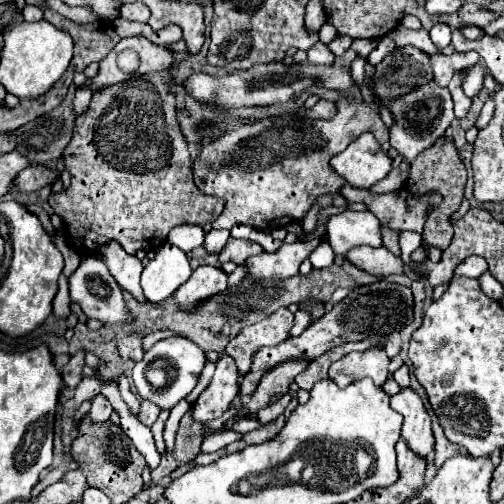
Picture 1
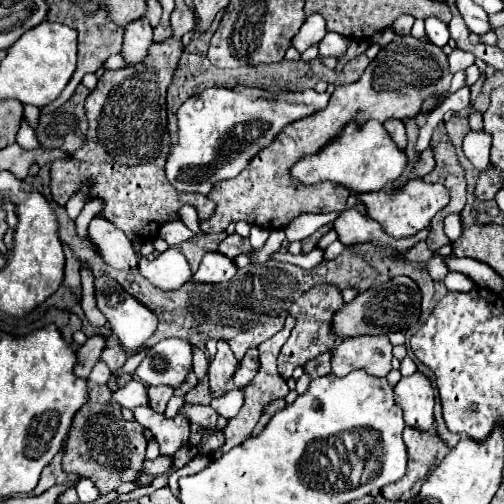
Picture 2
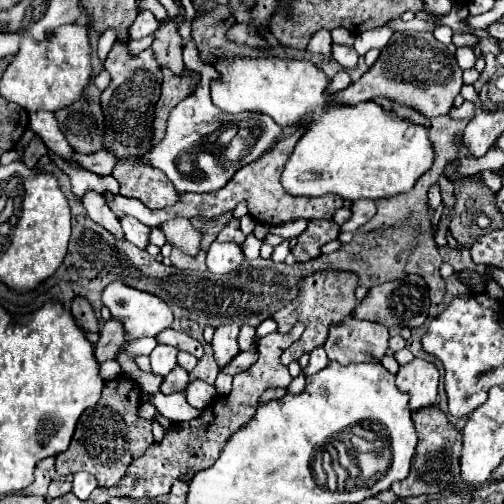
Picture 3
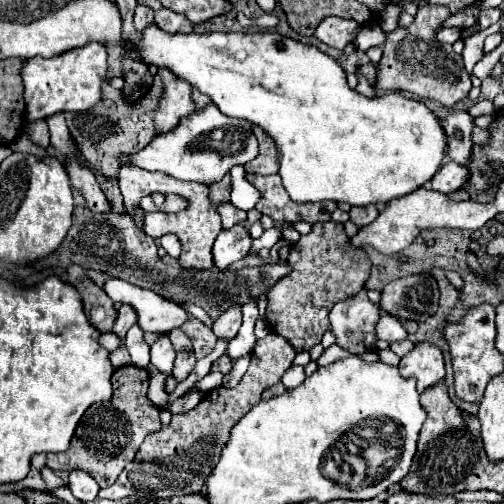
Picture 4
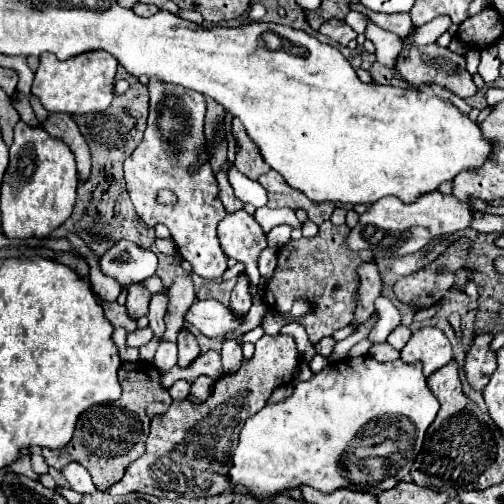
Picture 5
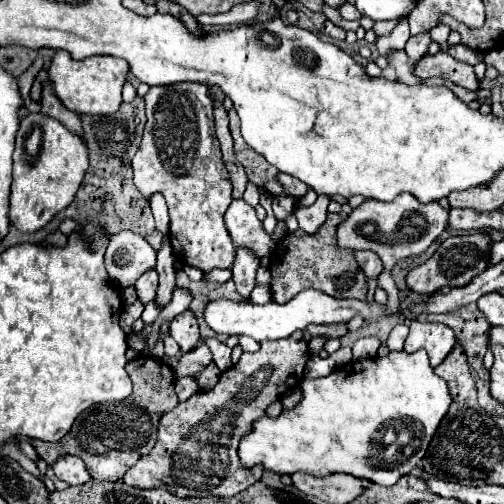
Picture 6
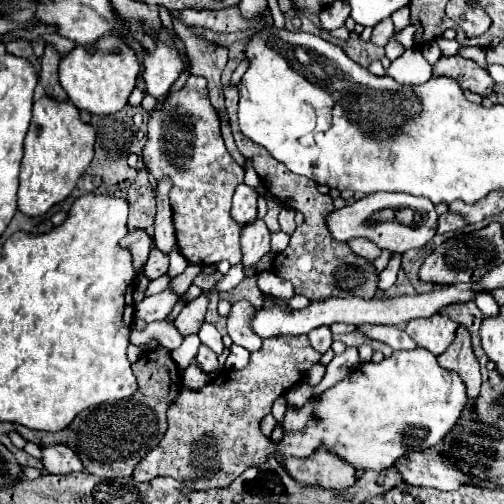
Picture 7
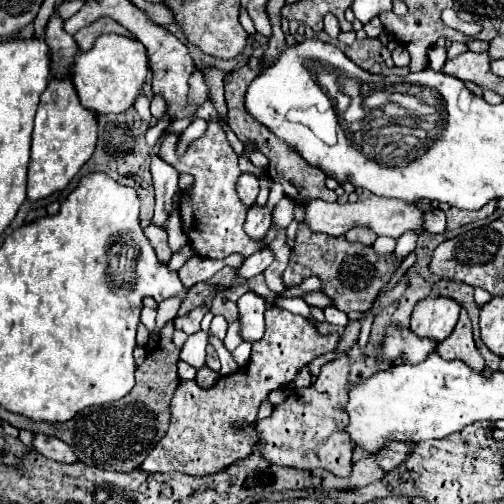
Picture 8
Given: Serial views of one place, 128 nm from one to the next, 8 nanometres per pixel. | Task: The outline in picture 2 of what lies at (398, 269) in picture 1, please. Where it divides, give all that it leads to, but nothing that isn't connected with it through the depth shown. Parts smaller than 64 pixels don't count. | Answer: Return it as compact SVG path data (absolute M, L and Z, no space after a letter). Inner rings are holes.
M432 256L424 264L418 264L418 268L424 268L432 280L444 280L444 276L448 274L448 268L440 256Z

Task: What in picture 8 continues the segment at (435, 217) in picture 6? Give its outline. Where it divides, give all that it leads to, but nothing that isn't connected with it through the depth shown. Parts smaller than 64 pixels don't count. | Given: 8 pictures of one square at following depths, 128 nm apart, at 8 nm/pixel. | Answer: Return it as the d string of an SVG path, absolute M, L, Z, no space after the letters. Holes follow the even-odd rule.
M364 196L364 200L358 200L356 204L330 204L324 200L312 200L306 206L306 218L304 222L310 226L314 232L322 232L328 236L344 236L348 230L356 226L368 226L372 228L378 236L390 236L390 238L400 238L404 232L416 232L418 236L426 232L424 228L424 210L418 206L418 202L408 202L408 200L396 200L396 198L380 198L380 196Z

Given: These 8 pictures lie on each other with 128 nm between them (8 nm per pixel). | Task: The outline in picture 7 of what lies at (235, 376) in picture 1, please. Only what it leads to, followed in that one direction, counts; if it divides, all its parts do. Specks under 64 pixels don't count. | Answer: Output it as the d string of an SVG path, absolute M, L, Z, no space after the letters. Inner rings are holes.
M256 220L242 230L242 266L244 276L252 278L256 276L256 264L258 260L270 250L270 230L266 228L264 220Z

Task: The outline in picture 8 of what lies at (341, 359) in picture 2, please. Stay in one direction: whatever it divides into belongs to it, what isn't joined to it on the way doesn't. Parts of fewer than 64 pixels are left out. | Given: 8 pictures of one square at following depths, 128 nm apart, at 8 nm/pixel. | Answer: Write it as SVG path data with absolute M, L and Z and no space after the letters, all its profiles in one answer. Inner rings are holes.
M352 228L352 230L346 234L346 238L348 238L350 242L360 242L360 244L372 246L374 240L376 240L376 234L374 234L370 228Z

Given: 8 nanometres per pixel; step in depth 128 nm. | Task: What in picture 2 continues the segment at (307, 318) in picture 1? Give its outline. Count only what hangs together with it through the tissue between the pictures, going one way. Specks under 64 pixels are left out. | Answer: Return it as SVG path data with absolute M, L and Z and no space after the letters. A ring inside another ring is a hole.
M288 316L288 318L286 318L286 326L284 326L284 328L282 328L276 336L272 336L270 340L266 340L264 344L260 344L260 346L258 346L258 350L260 350L260 370L258 370L258 374L254 376L254 380L252 380L252 382L244 388L244 396L246 396L244 406L242 406L242 410L238 412L238 416L236 416L234 420L230 420L230 422L228 422L228 426L224 428L226 442L224 442L224 446L222 446L220 450L216 450L216 452L214 452L214 458L218 458L218 456L222 456L224 452L228 452L230 448L234 448L234 446L242 444L242 440L246 440L246 438L248 438L248 434L250 434L250 432L254 430L254 426L258 424L258 420L260 420L260 416L262 416L264 408L266 408L272 400L286 398L286 394L288 394L288 386L286 386L286 380L284 380L278 372L276 372L276 358L278 358L278 354L280 354L282 344L288 340L288 336L290 336L290 332L292 332L294 324L296 324L296 318Z

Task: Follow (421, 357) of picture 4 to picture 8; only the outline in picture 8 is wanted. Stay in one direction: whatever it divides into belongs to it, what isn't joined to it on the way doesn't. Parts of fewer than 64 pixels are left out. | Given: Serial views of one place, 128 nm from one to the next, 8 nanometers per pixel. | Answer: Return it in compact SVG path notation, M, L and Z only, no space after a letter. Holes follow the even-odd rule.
M424 298L414 306L412 318L410 318L410 330L416 332L420 338L430 338L436 344L448 338L452 334L456 322L458 322L460 306L450 298Z

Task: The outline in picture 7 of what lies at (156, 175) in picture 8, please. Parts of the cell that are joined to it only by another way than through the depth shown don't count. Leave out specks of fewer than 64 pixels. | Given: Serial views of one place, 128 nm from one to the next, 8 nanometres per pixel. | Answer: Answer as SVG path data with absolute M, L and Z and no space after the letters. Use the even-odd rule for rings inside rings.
M162 180L158 182L156 188L156 200L158 200L158 214L156 214L156 222L154 222L154 242L156 248L160 248L160 252L168 254L174 244L176 244L176 236L174 236L174 224L172 224L172 210L170 210L170 202L168 202L168 192L170 192L170 182Z

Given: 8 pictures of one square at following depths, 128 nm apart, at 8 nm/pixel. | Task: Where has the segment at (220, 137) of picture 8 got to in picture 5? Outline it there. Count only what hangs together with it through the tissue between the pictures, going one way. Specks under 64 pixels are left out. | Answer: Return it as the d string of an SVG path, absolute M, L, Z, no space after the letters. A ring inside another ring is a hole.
M152 78L148 82L148 90L150 90L150 116L148 116L148 128L144 132L144 140L142 144L132 152L132 156L124 162L124 180L126 180L126 188L130 194L130 200L136 208L136 214L140 216L140 220L154 228L156 224L164 224L178 248L178 254L182 254L182 258L186 262L190 262L194 274L208 280L220 276L228 266L228 258L222 252L222 246L218 242L216 236L216 226L218 222L226 216L222 202L218 200L218 182L214 178L214 172L210 168L210 164L204 164L202 168L198 168L198 172L190 174L188 166L196 162L196 148L204 144L204 114L206 114L206 102L204 96L200 92L188 90L188 88L180 88L174 84L164 84L164 80L156 80ZM168 188L178 196L178 202L174 206L160 206L154 196L158 194L158 190Z

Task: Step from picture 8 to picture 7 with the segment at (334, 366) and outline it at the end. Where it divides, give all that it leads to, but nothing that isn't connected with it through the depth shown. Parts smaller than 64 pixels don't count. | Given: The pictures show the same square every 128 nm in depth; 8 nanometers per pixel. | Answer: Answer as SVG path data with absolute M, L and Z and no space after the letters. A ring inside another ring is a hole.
M316 398L308 400L306 406L304 406L304 408L298 408L298 410L296 410L296 408L288 408L286 418L284 418L284 422L282 422L286 432L290 432L290 430L302 430L302 428L308 424L308 420L312 420L314 400L316 400ZM324 450L304 460L284 458L284 464L288 474L304 486L344 490L356 482L356 470L344 460L340 460L338 456L332 456L330 452L324 452Z

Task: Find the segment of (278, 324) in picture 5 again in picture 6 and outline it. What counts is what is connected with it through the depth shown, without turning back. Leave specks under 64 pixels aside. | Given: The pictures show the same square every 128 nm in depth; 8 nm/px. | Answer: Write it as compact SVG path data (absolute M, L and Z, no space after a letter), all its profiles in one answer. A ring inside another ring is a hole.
M304 290L296 298L292 298L286 304L252 304L252 302L232 302L232 300L212 300L204 308L204 322L216 332L216 334L242 334L250 336L258 342L262 340L280 340L290 336L296 330L306 330L310 324L332 324L332 322L348 322L356 314L360 314L364 320L382 320L386 318L382 304L368 304L366 300L336 300L332 296L326 296L318 290Z

